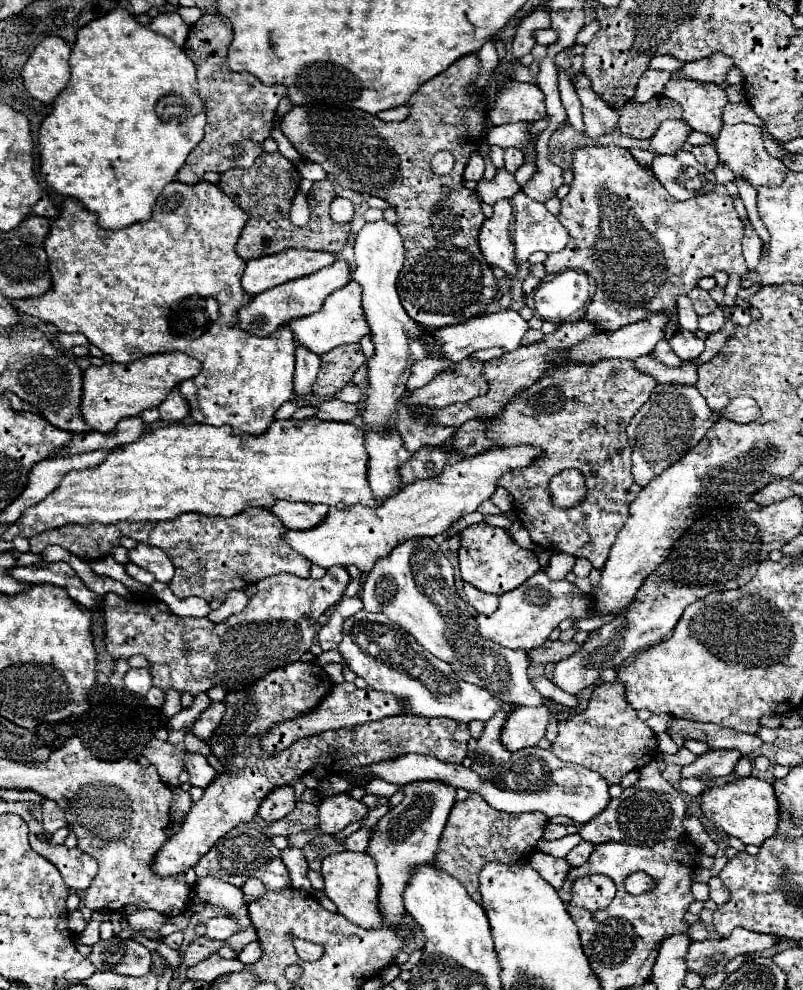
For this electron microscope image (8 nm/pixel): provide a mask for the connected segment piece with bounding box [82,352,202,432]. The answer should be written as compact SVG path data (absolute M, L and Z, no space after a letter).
M184 352L150 354L136 362L118 364L108 362L102 366L90 366L84 372L84 398L82 416L98 432L112 432L122 418L138 416L142 410L156 408L182 380L196 376L202 370L202 362L186 356Z

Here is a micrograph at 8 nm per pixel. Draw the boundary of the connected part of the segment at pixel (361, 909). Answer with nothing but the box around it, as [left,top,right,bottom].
[322,852,384,928]

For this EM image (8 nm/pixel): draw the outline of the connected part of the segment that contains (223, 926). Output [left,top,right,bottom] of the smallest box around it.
[206,914,236,942]

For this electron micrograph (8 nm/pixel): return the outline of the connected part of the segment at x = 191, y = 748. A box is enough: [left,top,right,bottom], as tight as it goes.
[184,732,210,756]

